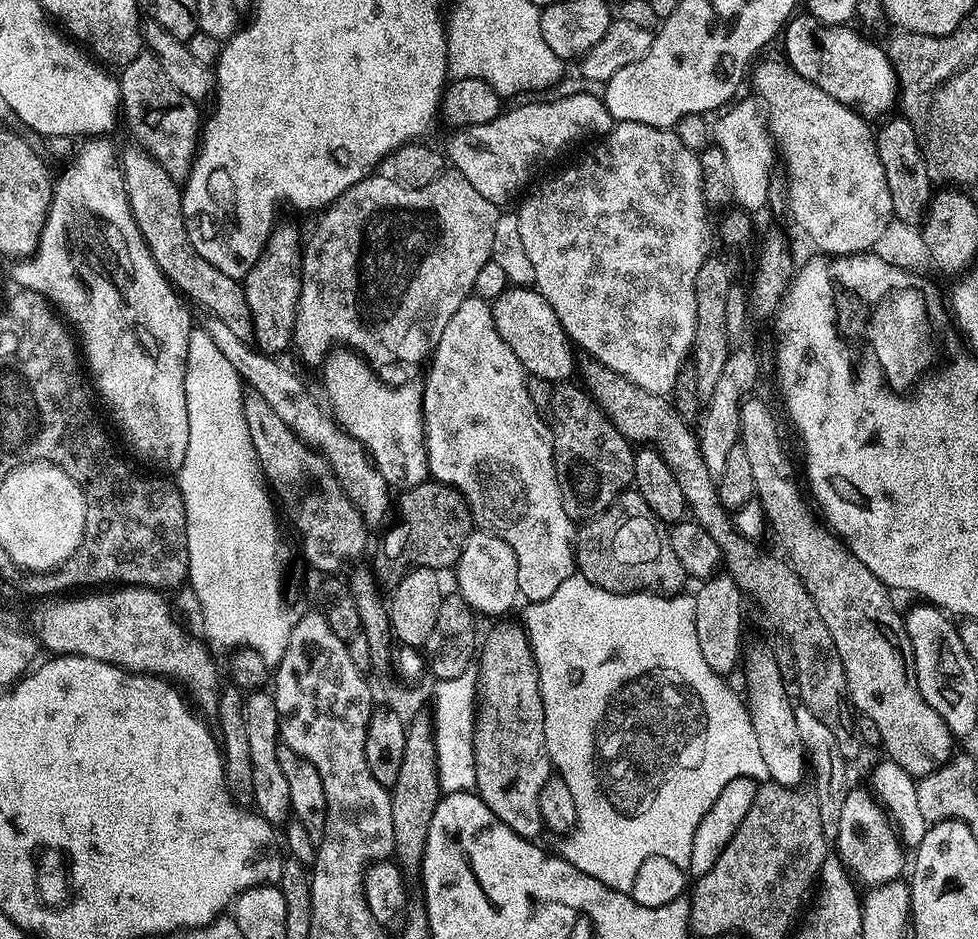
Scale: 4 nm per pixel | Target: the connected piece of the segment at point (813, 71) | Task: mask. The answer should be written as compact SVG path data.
M796 14L783 29L783 40L783 55L789 66L802 74L806 82L818 86L818 90L826 90L830 98L853 108L859 116L884 118L893 111L892 107L897 107L896 72L888 60L887 51L881 45L879 48L866 37L859 36L852 26L821 24L810 15Z

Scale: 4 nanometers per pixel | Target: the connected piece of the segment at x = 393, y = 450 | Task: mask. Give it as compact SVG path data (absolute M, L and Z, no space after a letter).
M351 350L329 352L322 371L331 415L345 432L368 449L372 463L382 478L386 478L389 489L408 489L427 481L428 455L424 449L424 401L421 389L412 382L399 386L384 383L377 378L363 356Z

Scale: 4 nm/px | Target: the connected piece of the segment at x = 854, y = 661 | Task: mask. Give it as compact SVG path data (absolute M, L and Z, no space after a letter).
M745 398L740 404L739 443L746 450L754 473L755 499L762 506L770 532L780 539L783 555L798 574L802 586L806 586L814 606L818 606L818 615L826 622L834 646L838 646L851 707L876 727L888 751L885 752L887 759L915 778L930 774L954 755L954 737L918 690L914 654L904 629L904 617L899 611L896 613L884 583L854 558L839 536L820 526L804 509L792 462L780 442L776 416L766 401L752 399Z

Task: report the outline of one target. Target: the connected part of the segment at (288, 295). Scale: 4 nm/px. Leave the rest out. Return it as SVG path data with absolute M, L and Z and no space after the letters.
M277 223L272 233L268 235L266 246L254 262L254 266L242 277L244 293L246 294L246 306L250 306L250 318L252 319L251 339L255 347L266 356L279 357L280 352L289 351L292 344L293 324L296 321L296 306L300 293L300 258L302 255L302 232L292 224Z

